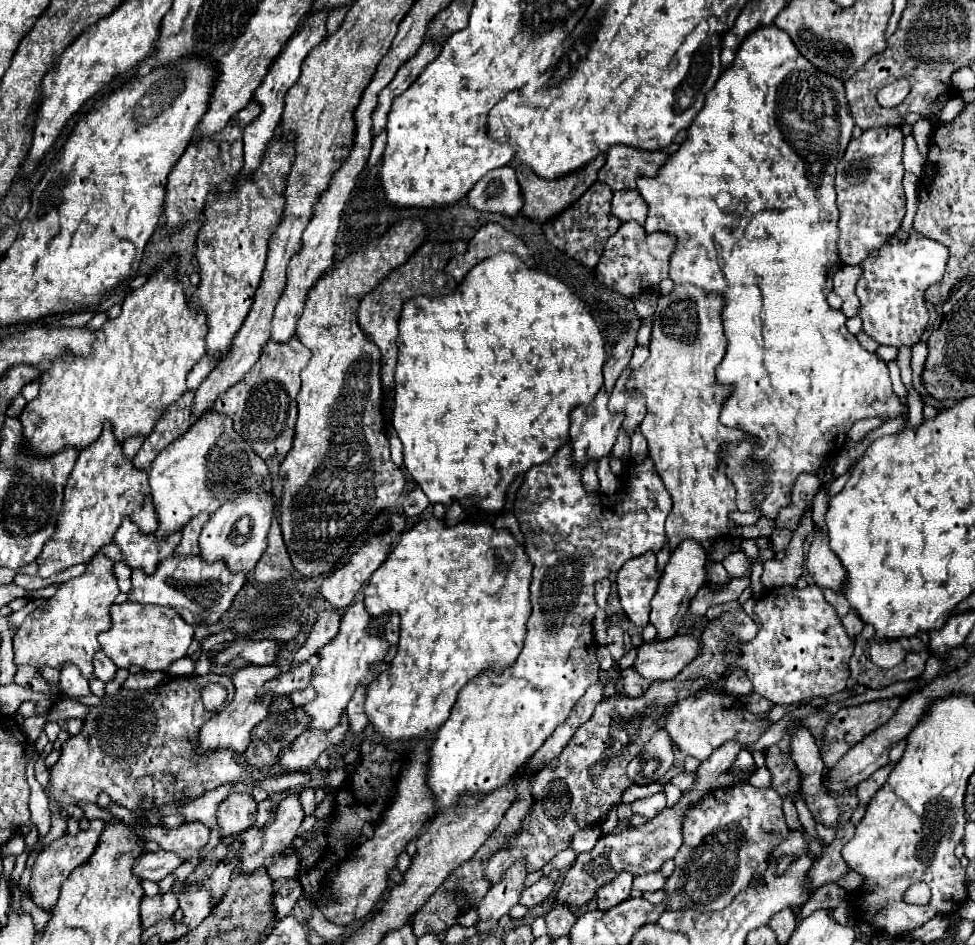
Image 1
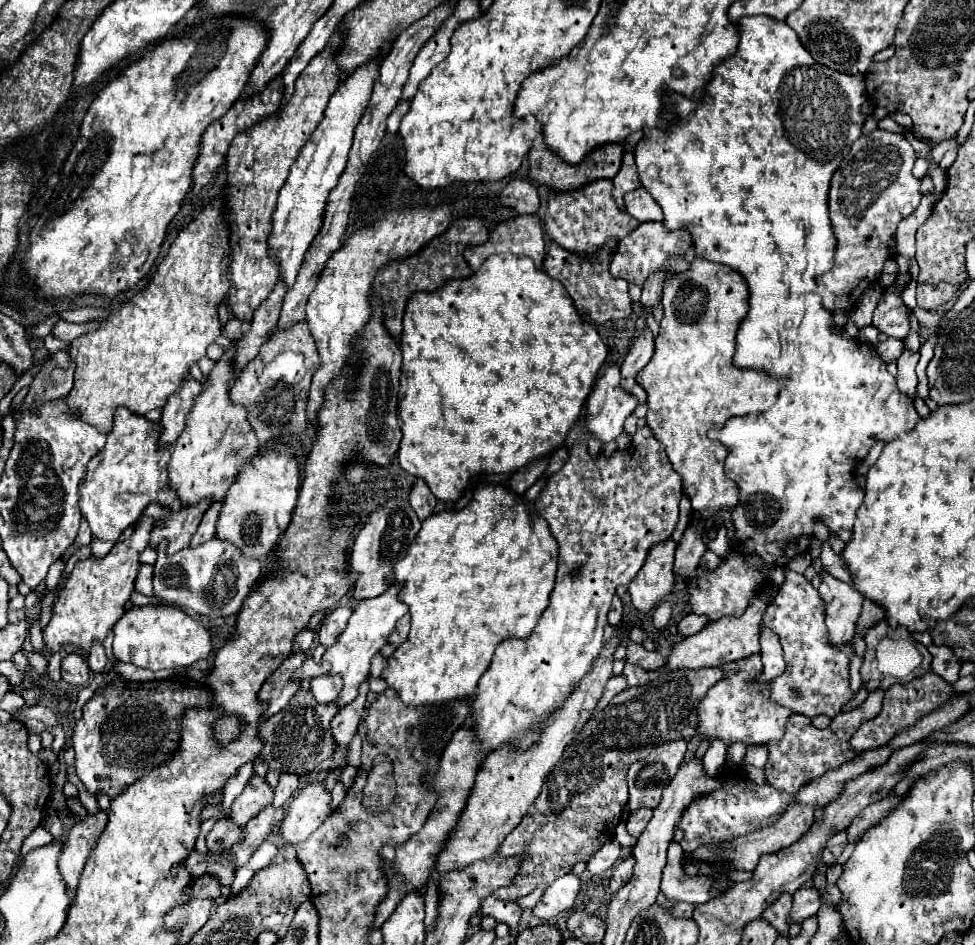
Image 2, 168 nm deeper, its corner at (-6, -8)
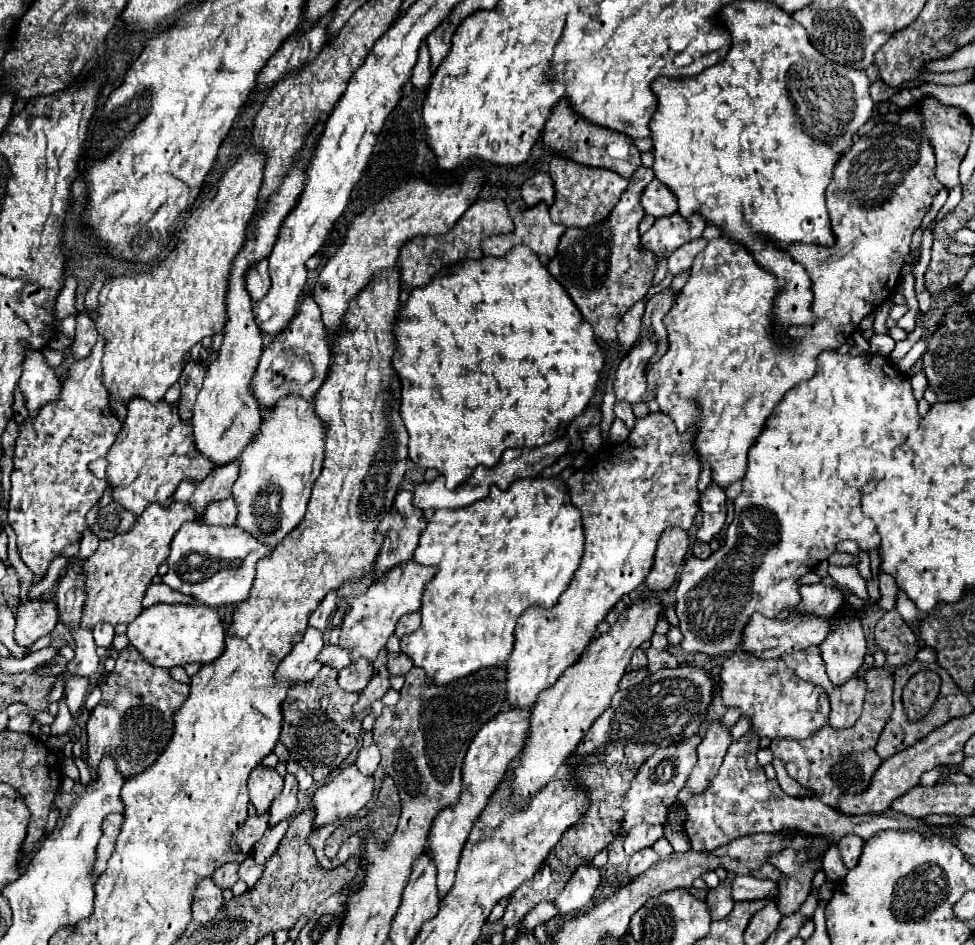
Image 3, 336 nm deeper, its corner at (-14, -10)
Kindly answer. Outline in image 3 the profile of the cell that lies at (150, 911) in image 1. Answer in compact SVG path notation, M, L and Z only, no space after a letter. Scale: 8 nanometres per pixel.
M224 863L220 869L214 871L212 879L218 881L218 885L220 885L222 889L232 887L232 885L238 881L238 865L240 865L240 863Z

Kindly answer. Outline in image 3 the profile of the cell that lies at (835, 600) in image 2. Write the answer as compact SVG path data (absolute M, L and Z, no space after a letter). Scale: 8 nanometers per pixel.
M840 621L820 645L828 679L838 687L858 673L866 655L866 639L860 621Z

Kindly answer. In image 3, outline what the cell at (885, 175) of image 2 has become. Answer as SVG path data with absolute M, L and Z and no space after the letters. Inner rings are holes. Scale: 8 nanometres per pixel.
M912 105L908 109L902 109L898 111L900 115L900 121L898 123L882 123L882 125L874 125L874 129L870 131L870 135L862 135L858 141L854 141L854 145L840 157L840 161L836 163L834 171L832 171L832 183L828 185L826 189L826 205L828 205L828 213L830 213L830 227L832 227L832 233L836 237L836 243L834 247L820 247L820 245L798 245L798 243L792 243L792 245L784 245L784 249L788 249L790 257L804 265L810 281L812 281L812 313L816 317L814 325L804 325L804 327L790 327L790 331L786 333L790 339L796 339L798 343L796 345L782 345L782 341L778 341L774 337L774 331L772 331L772 309L774 309L774 303L776 303L776 297L780 293L780 285L778 285L778 279L774 273L762 269L756 259L752 257L752 253L744 247L744 245L738 245L736 241L730 241L726 237L720 237L720 239L712 239L708 243L708 247L696 257L694 265L692 265L692 275L688 279L688 283L684 285L684 289L680 291L678 299L676 299L676 305L672 307L672 313L668 313L664 317L664 325L667 331L668 343L670 347L666 352L666 355L662 355L658 363L652 365L652 371L648 371L648 387L650 389L656 389L656 401L660 405L660 411L668 413L678 431L686 431L692 423L698 425L698 435L696 435L696 451L698 451L698 457L702 463L710 463L712 465L712 481L720 487L728 487L732 481L738 481L744 477L746 473L746 455L748 455L748 449L752 447L752 443L756 441L756 437L762 433L762 427L766 423L766 419L770 417L772 409L778 405L778 401L784 397L784 393L788 389L792 389L794 385L802 383L802 381L808 381L814 371L816 371L816 357L826 351L826 349L838 349L842 343L846 343L848 335L854 333L858 329L858 323L870 315L874 311L874 307L880 307L882 303L886 303L894 291L896 291L896 283L900 281L900 271L902 271L902 263L906 259L906 255L910 253L910 243L912 243L912 233L920 227L922 223L922 217L928 213L934 197L938 195L940 189L944 189L944 185L940 185L940 181L936 179L934 175L934 169L936 169L936 159L934 159L934 149L928 141L928 137L924 135L924 117L920 113L920 107L918 105ZM694 399L700 399L700 407L694 405Z

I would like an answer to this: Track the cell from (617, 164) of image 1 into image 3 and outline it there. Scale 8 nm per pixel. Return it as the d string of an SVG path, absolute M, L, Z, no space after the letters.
M648 167L636 169L626 193L620 197L610 215L586 229L568 227L560 239L556 257L548 263L548 271L568 291L584 315L584 321L592 325L594 337L604 343L612 343L616 339L616 325L622 315L652 287L656 259L648 249L640 249L638 225L644 219L640 195L654 177L654 171Z

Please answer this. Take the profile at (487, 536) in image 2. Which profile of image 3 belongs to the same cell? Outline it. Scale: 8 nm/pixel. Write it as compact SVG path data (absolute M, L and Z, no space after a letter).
M558 477L522 479L512 483L506 491L492 485L486 499L454 511L436 511L420 535L414 561L420 565L436 565L438 573L426 585L422 595L422 623L416 631L402 637L400 649L438 685L474 673L484 665L504 663L514 647L514 627L518 617L530 605L552 607L558 601L560 593L568 587L572 573L578 569L582 551L582 515L580 509L572 505L566 483Z

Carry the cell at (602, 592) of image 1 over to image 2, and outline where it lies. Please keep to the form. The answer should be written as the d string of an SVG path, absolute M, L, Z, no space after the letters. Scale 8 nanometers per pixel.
M616 595L612 599L612 605L610 605L610 611L608 611L608 623L610 625L618 625L622 621L622 603L620 603L620 597Z

